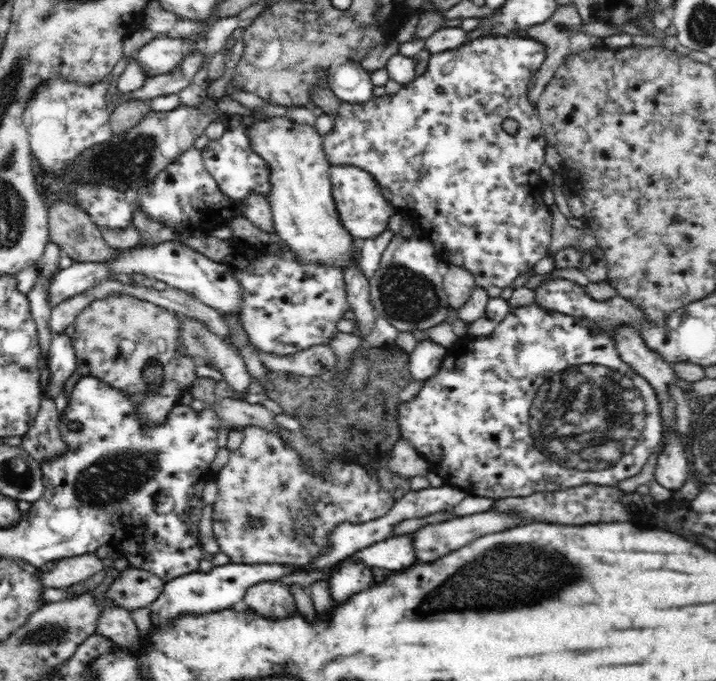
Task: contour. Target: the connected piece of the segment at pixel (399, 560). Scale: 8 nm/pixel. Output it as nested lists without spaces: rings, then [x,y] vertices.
[[[409,534],[391,536],[386,540],[372,544],[368,548],[356,551],[347,560],[364,563],[368,567],[402,570],[418,561],[413,549],[413,540]]]

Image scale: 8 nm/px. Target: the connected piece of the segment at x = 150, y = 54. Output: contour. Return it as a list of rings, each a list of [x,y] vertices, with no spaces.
[[[175,35],[154,37],[140,48],[134,57],[142,65],[147,77],[172,72],[190,52],[196,52],[201,43]]]

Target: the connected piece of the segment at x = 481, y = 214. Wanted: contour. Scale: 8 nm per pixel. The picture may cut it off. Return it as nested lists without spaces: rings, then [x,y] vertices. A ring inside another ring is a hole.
[[[510,36],[510,37],[480,37],[478,39],[472,39],[469,42],[464,43],[462,46],[458,48],[453,48],[444,52],[439,52],[436,54],[431,54],[429,57],[429,61],[427,64],[427,68],[425,72],[416,77],[413,81],[410,81],[406,85],[399,87],[394,93],[390,96],[384,95],[381,97],[372,97],[372,100],[368,100],[368,102],[364,102],[364,104],[352,104],[344,101],[340,102],[340,108],[336,110],[336,115],[334,115],[334,126],[330,132],[323,136],[323,147],[324,153],[326,153],[326,158],[330,161],[331,165],[341,165],[341,166],[352,166],[356,168],[360,168],[372,174],[374,179],[379,183],[379,189],[383,193],[383,196],[391,202],[391,204],[397,208],[397,210],[405,211],[409,217],[415,222],[415,225],[418,229],[418,233],[421,234],[427,241],[430,241],[434,248],[436,249],[437,257],[440,260],[440,263],[443,266],[448,265],[456,265],[460,267],[464,267],[474,275],[474,279],[476,279],[477,284],[482,288],[488,288],[489,286],[499,286],[502,288],[510,287],[513,280],[518,278],[520,274],[524,272],[528,272],[532,270],[532,267],[538,260],[544,258],[547,255],[548,247],[551,244],[552,236],[553,236],[553,216],[550,212],[550,208],[546,205],[546,196],[543,196],[543,192],[546,192],[547,184],[542,180],[542,176],[539,175],[540,168],[544,166],[546,158],[544,154],[546,154],[546,146],[550,145],[544,136],[544,129],[542,128],[543,124],[540,120],[540,116],[537,111],[537,105],[534,105],[530,99],[528,99],[528,92],[530,86],[530,80],[532,77],[538,72],[538,69],[541,67],[541,64],[544,62],[546,58],[545,46],[541,42],[534,40],[533,38],[526,36]],[[506,118],[512,118],[512,120],[516,120],[518,122],[518,130],[515,134],[509,134],[504,131],[502,127],[502,122],[506,120]]]

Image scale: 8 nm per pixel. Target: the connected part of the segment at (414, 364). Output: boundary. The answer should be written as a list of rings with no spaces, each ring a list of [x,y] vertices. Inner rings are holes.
[[[429,339],[418,342],[413,352],[409,354],[411,380],[425,381],[434,376],[446,353],[447,348]]]

